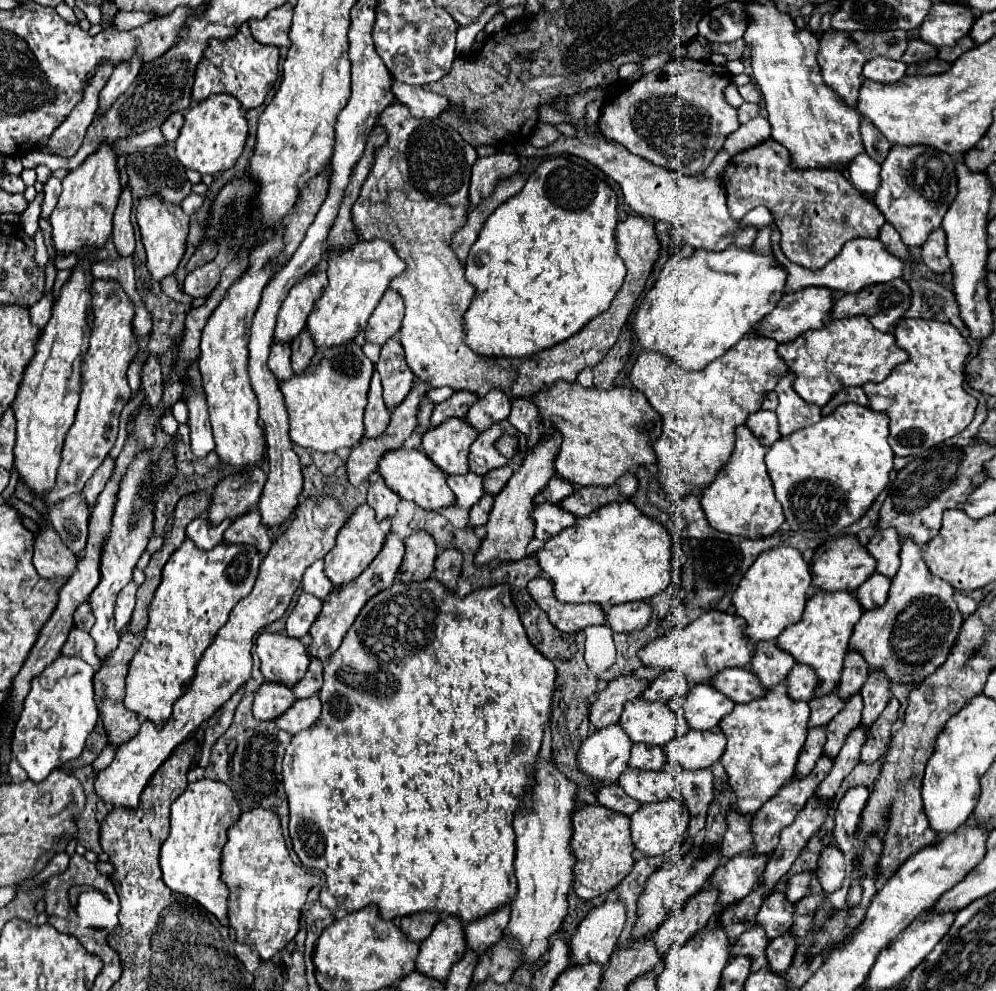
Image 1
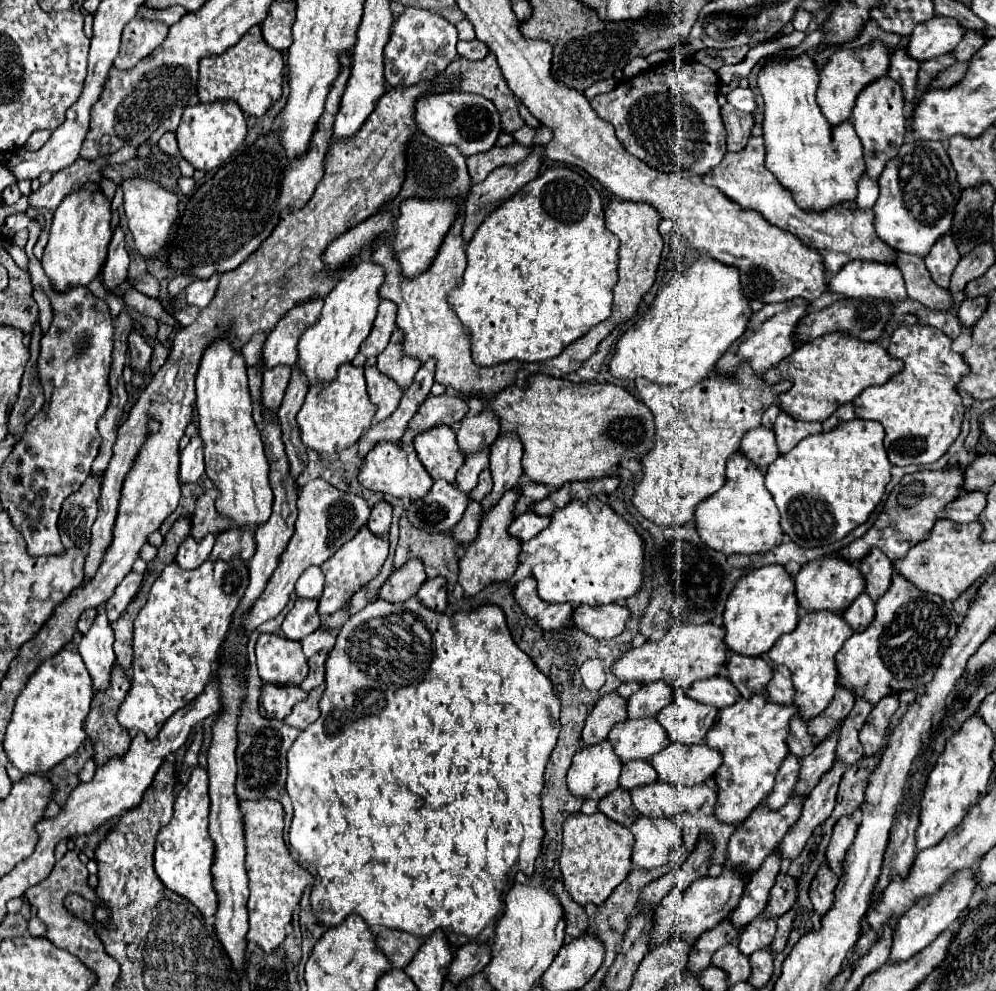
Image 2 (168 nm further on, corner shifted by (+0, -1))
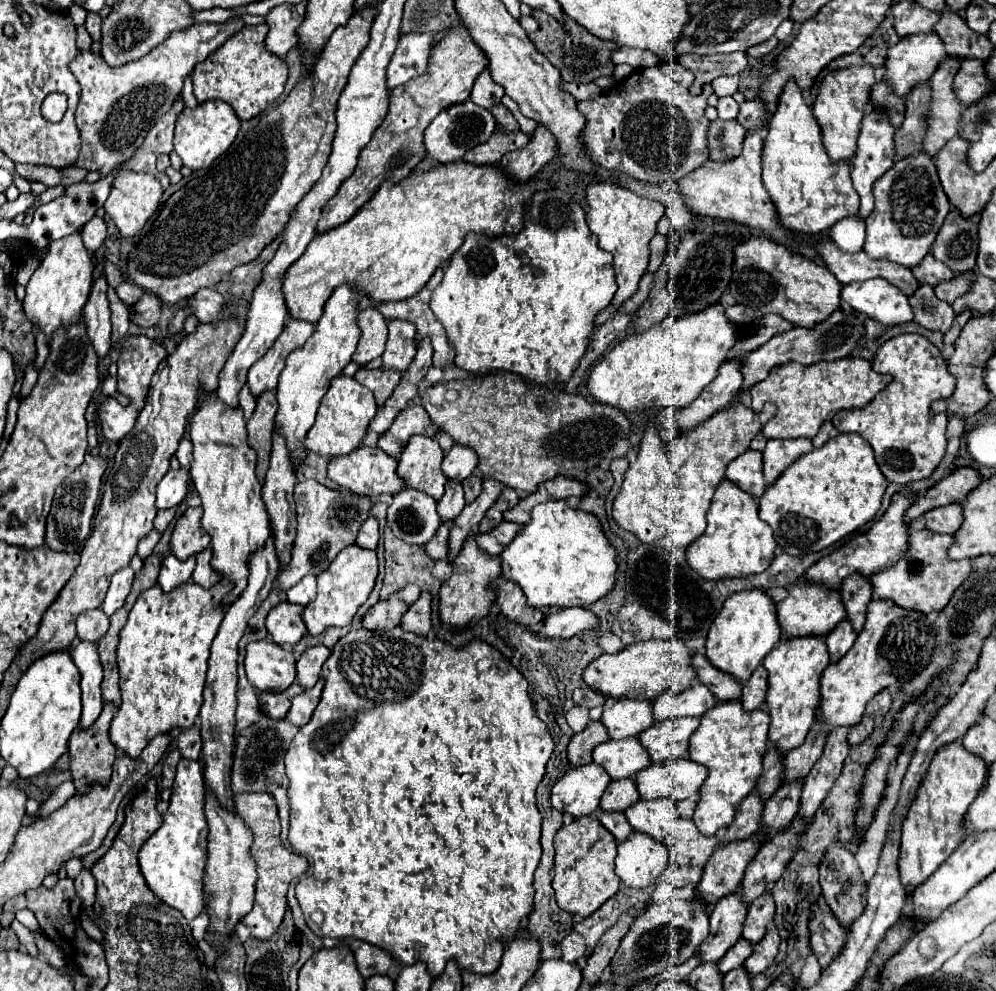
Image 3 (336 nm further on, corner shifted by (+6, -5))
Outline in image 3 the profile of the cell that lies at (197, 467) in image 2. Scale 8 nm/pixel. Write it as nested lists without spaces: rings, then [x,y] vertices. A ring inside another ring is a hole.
[[[170,469],[164,479],[158,483],[156,491],[156,505],[158,509],[170,509],[176,507],[188,493],[188,471],[186,469]]]

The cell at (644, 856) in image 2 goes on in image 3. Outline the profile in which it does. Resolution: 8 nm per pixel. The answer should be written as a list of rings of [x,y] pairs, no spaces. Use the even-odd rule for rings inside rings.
[[[634,833],[632,837],[628,837],[628,841],[618,843],[618,855],[616,855],[616,875],[622,879],[624,885],[628,887],[648,887],[650,883],[654,883],[660,873],[666,869],[668,865],[668,857],[670,851],[664,843],[660,841],[652,841],[652,837],[648,837],[646,833]]]

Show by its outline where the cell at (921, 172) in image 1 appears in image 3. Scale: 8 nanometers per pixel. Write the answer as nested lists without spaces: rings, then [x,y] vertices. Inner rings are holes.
[[[924,151],[912,157],[904,157],[896,161],[876,183],[874,183],[874,197],[876,197],[876,207],[874,211],[866,217],[866,243],[864,251],[872,259],[888,259],[894,263],[900,263],[904,267],[914,267],[918,265],[924,255],[930,251],[932,241],[936,239],[936,233],[940,231],[940,225],[944,223],[944,217],[950,211],[950,201],[940,185],[934,157],[928,157]]]

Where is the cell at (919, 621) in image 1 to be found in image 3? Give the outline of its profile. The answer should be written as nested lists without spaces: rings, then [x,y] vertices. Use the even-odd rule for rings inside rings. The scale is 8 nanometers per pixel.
[[[854,573],[852,577],[848,577],[842,583],[840,591],[844,597],[848,619],[852,621],[854,629],[862,633],[858,635],[850,653],[846,653],[840,661],[830,663],[822,673],[820,711],[824,721],[828,723],[828,729],[834,729],[838,725],[856,725],[864,713],[866,703],[876,693],[888,687],[900,689],[904,683],[920,675],[930,663],[936,643],[936,629],[932,623],[926,621],[924,613],[914,613],[912,609],[900,609],[892,605],[892,601],[872,599],[870,579],[864,577],[862,573]]]

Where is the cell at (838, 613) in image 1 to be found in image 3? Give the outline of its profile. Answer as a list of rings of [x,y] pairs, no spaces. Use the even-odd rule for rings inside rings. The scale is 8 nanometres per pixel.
[[[806,635],[796,639],[782,639],[776,649],[764,657],[764,667],[768,671],[768,711],[772,717],[770,723],[770,741],[782,753],[802,745],[808,735],[808,729],[814,723],[816,709],[820,705],[820,677],[828,667],[828,647],[824,645],[824,637]]]

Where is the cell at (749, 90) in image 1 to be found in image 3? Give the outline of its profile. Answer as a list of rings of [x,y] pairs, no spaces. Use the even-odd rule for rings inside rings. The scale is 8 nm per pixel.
[[[722,97],[718,101],[716,109],[718,109],[720,119],[736,119],[736,115],[738,115],[738,103],[734,101],[734,97]]]

